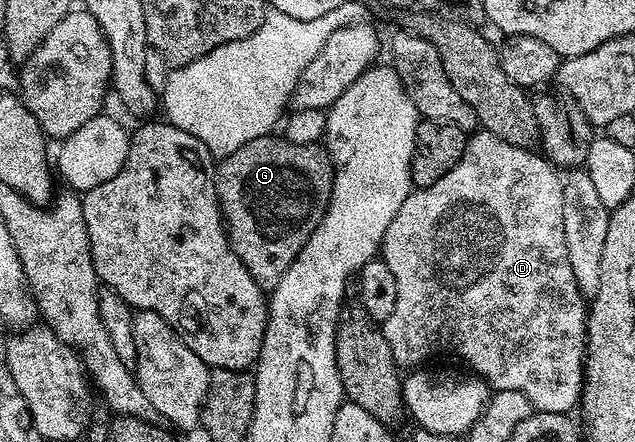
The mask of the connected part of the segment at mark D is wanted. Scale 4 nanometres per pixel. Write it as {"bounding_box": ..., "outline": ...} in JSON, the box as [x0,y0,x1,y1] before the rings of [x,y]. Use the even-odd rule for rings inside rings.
{"bounding_box":[380,130,588,414],"outline":[[[478,130],[467,139],[466,149],[458,165],[448,170],[448,174],[444,174],[440,182],[432,182],[432,186],[411,191],[410,196],[404,198],[404,206],[400,206],[396,218],[392,218],[392,226],[388,226],[388,234],[384,234],[380,249],[380,259],[388,262],[388,270],[392,270],[392,275],[396,278],[396,306],[392,314],[388,314],[388,318],[380,324],[384,338],[388,338],[388,346],[392,346],[395,364],[410,370],[415,366],[425,365],[422,363],[437,352],[450,351],[467,364],[465,367],[473,375],[486,381],[491,389],[499,392],[516,390],[524,394],[530,399],[531,409],[567,414],[573,413],[573,408],[575,411],[580,402],[584,381],[588,308],[582,293],[578,291],[566,253],[561,205],[562,183],[554,165],[545,156],[534,150],[518,148],[485,130]]]}

